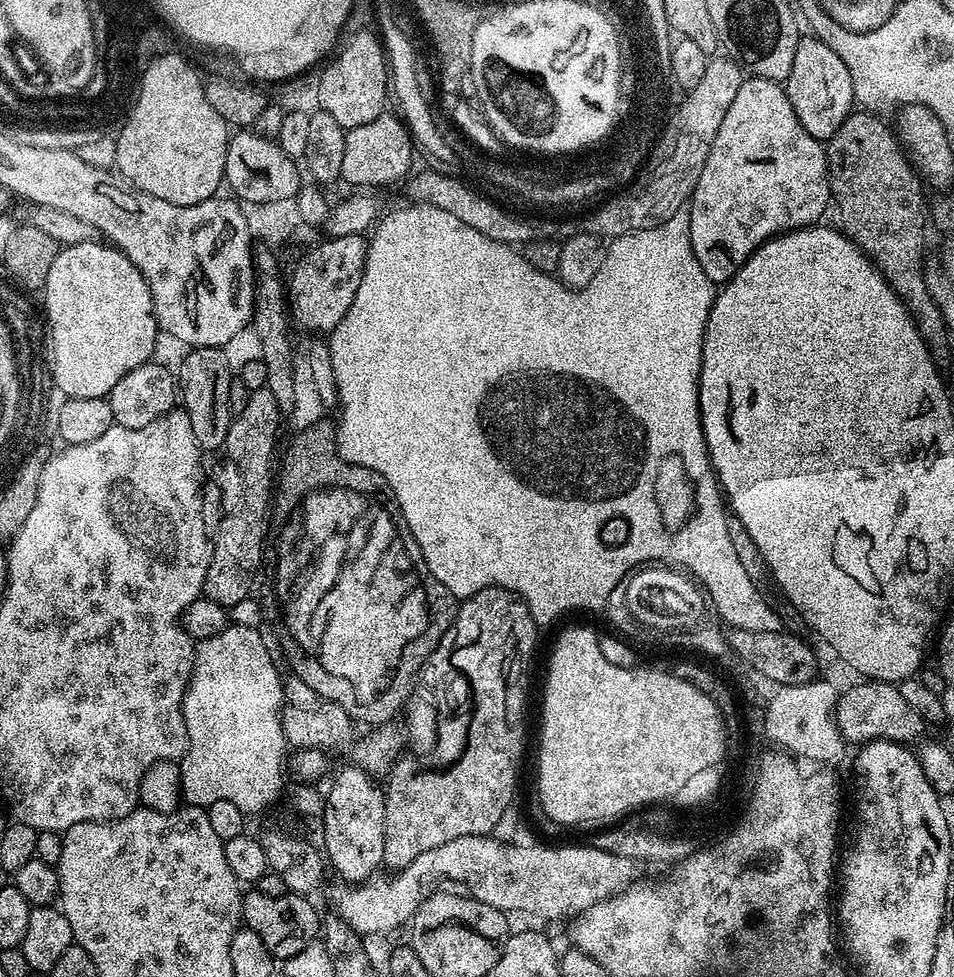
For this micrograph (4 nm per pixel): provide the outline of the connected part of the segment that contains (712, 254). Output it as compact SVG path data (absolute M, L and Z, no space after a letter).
M761 76L745 79L734 102L730 102L730 110L726 110L726 118L722 118L722 126L718 126L718 134L714 134L710 154L706 154L702 174L698 178L696 189L692 192L692 199L687 205L690 214L690 246L694 250L694 258L698 258L698 266L706 270L706 278L710 278L713 284L723 286L765 242L772 240L775 236L781 236L784 232L813 227L819 221L816 219L827 208L830 208L830 193L828 190L828 153L825 145L814 139L802 126L802 122L798 122L798 114L794 114L794 106L790 106L787 91L777 81L764 80Z

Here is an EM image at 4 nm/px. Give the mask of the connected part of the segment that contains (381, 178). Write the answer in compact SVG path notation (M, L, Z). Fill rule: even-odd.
M385 110L378 118L374 118L374 122L366 122L366 126L354 126L347 129L344 138L345 146L340 174L340 180L343 183L357 184L360 187L357 189L360 190L376 190L372 188L380 188L383 184L396 184L413 171L412 134L403 119L399 115L391 116L391 111Z

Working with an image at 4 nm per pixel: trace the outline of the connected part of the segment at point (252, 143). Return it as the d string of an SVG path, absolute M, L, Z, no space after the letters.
M240 130L229 139L224 178L227 187L232 187L237 192L233 193L241 200L273 202L274 199L288 199L300 192L302 178L296 164L297 161L287 156L276 141L256 136L251 130Z

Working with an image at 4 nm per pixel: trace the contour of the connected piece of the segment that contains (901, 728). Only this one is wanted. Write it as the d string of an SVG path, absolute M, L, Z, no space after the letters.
M870 679L860 683L864 684L856 684L845 692L841 691L839 700L836 701L834 715L837 728L849 745L863 746L870 740L895 740L898 744L907 745L912 742L908 740L921 739L919 736L926 731L925 722L918 714L914 714L896 684Z

